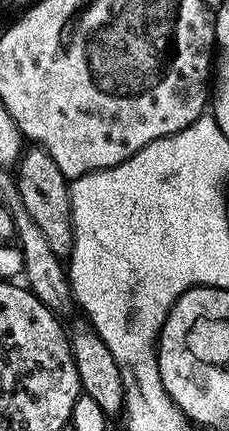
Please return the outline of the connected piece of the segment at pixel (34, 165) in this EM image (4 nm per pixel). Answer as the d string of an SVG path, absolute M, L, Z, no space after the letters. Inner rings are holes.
M30 150L16 164L20 201L23 202L24 209L28 209L28 214L37 228L44 233L44 239L48 241L52 253L59 257L69 256L74 248L74 222L70 220L70 183L46 151Z

